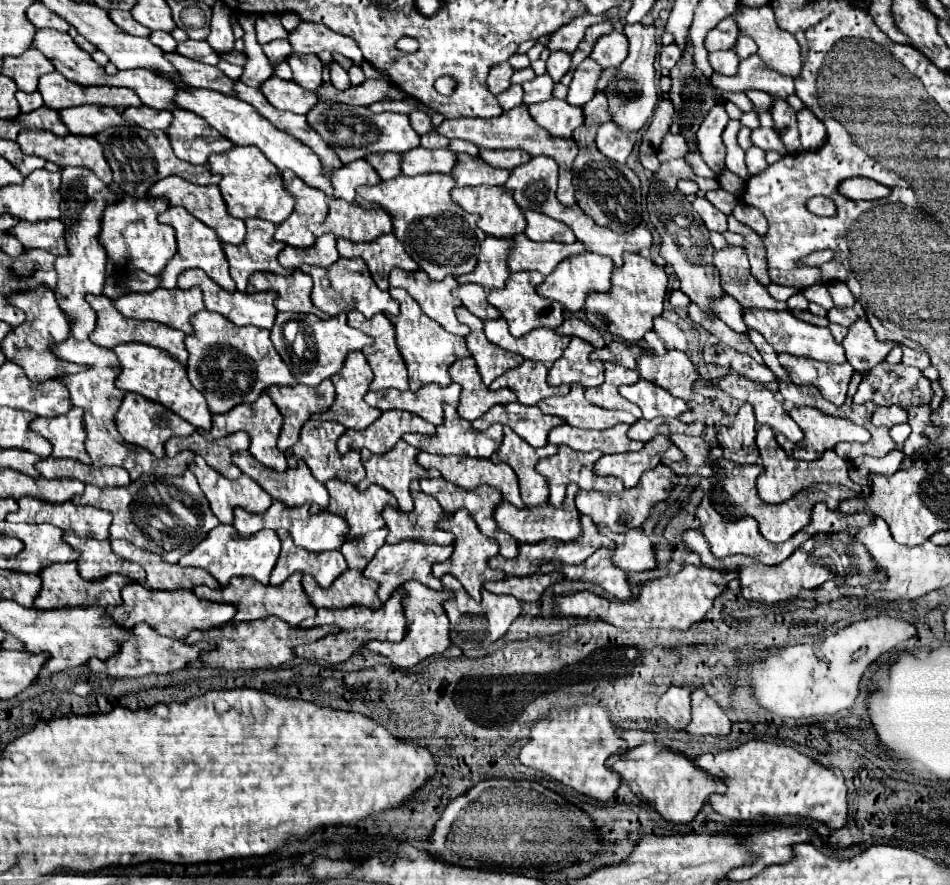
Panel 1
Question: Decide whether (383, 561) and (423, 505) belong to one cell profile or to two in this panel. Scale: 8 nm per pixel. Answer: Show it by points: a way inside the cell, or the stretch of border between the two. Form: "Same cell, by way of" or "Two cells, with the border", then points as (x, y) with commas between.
Two cells, with the border (387, 543), (399, 544), (400, 542), (406, 540), (415, 540), (425, 542), (428, 544), (454, 545)

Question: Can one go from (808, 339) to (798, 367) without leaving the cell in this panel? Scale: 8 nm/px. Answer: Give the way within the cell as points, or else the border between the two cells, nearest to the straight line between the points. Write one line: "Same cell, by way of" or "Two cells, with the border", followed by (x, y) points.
Two cells, with the border (779, 355), (786, 353), (789, 355), (806, 357), (812, 360), (817, 360), (818, 362), (826, 364), (842, 365), (847, 363)

